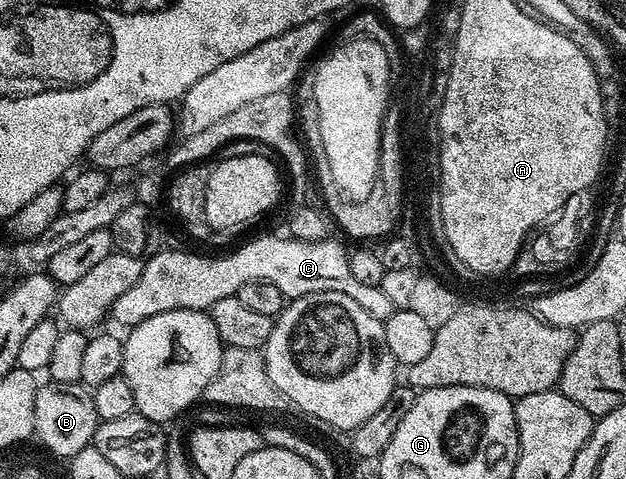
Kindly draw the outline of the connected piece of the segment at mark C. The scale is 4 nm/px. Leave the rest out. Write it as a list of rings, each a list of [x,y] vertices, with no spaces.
[[[257,237],[222,257],[200,257],[193,251],[173,251],[162,248],[142,264],[139,280],[119,299],[111,314],[124,327],[143,323],[151,315],[176,309],[203,309],[208,311],[219,299],[235,297],[243,283],[266,281],[275,283],[287,299],[302,297],[319,291],[339,291],[351,295],[359,307],[365,307],[375,319],[385,322],[394,306],[379,285],[359,283],[351,275],[349,253],[336,239],[304,241],[298,237]]]

